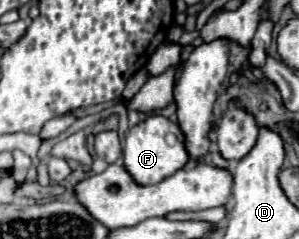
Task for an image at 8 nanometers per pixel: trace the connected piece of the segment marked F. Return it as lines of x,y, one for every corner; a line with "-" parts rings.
160,114
148,116
140,124
132,126
124,136
124,166
140,186
162,182
170,174
184,168
186,162
188,162
188,152
184,148
184,136
178,124
170,122

